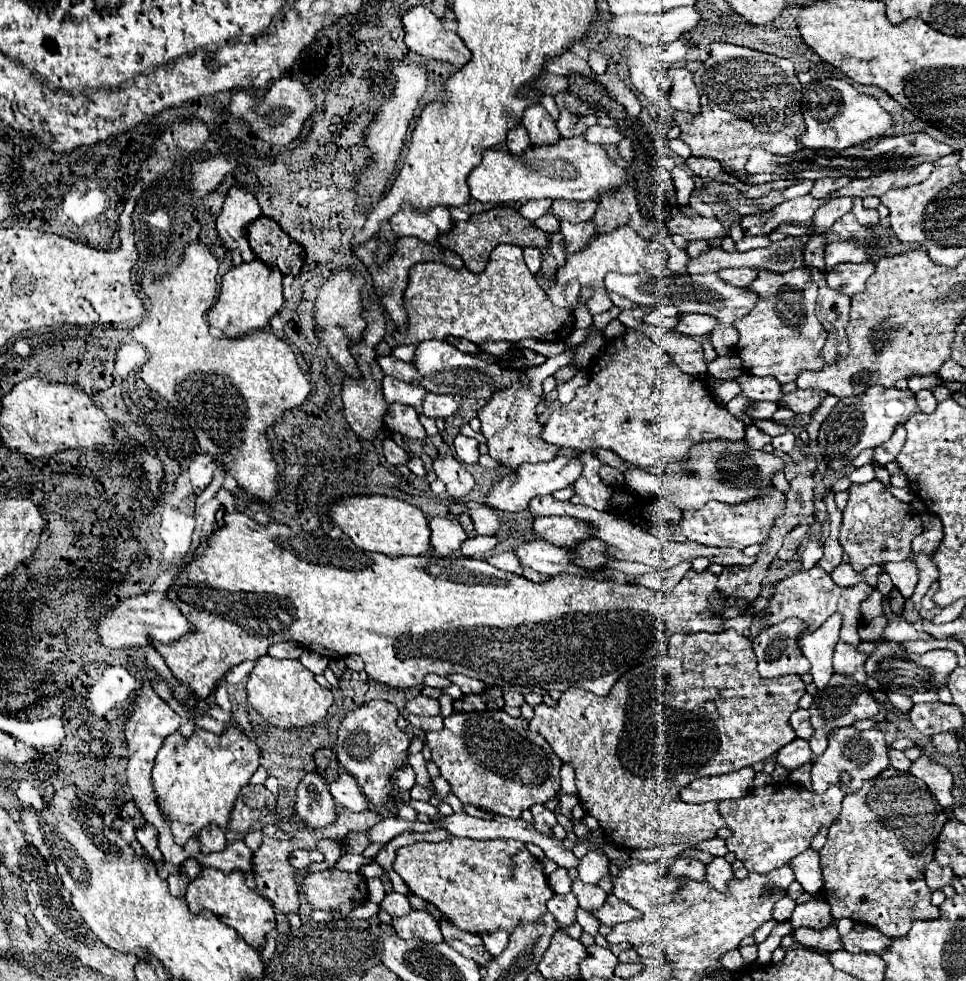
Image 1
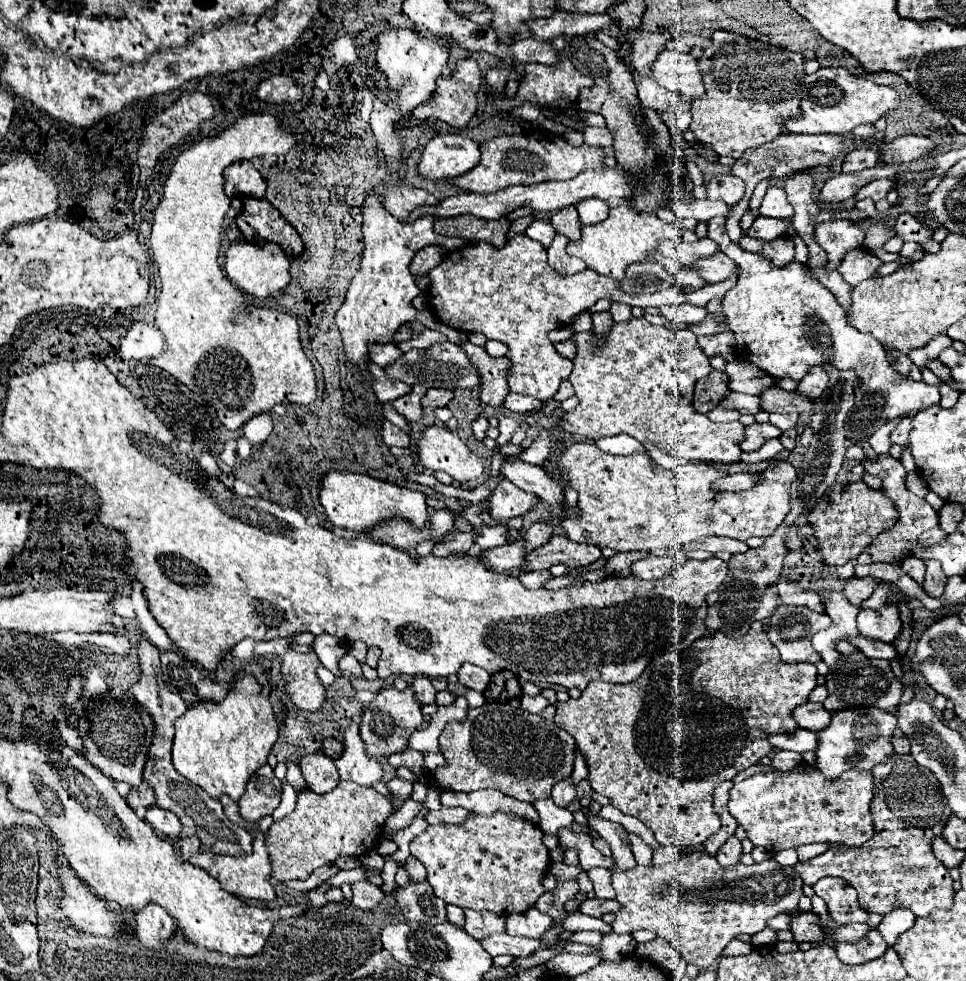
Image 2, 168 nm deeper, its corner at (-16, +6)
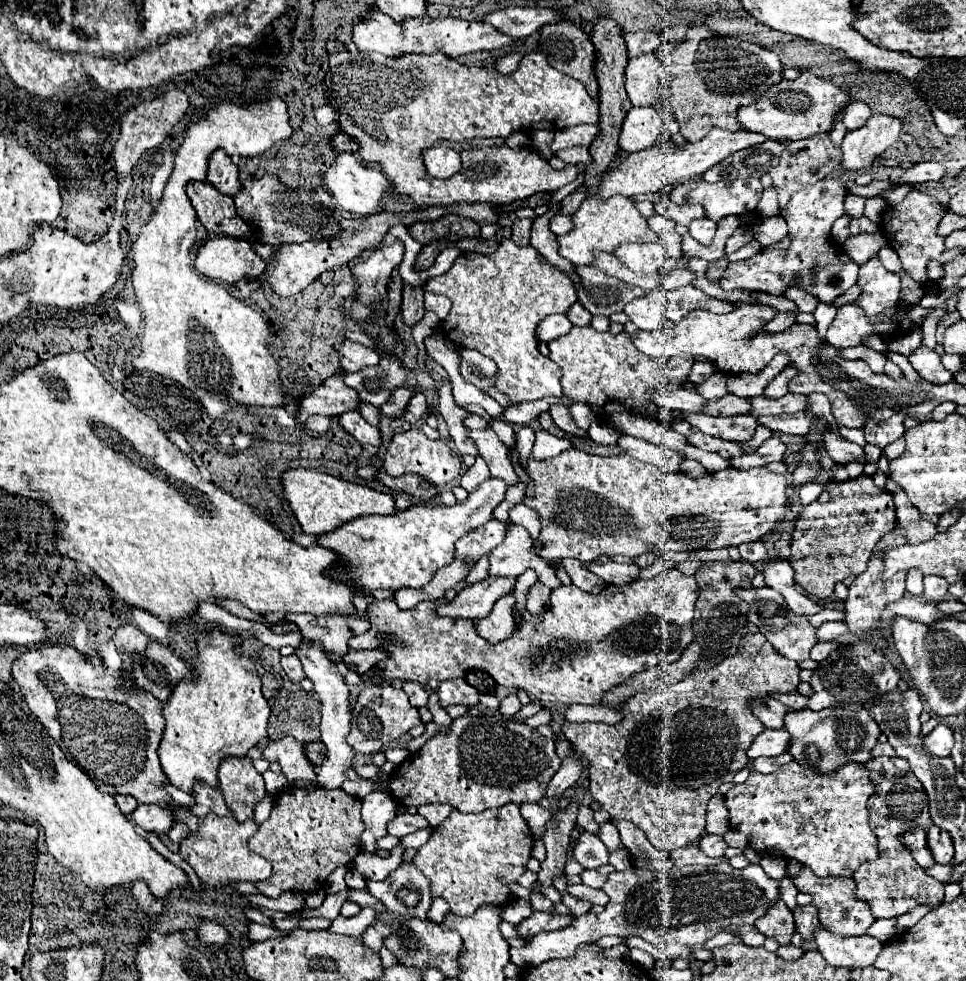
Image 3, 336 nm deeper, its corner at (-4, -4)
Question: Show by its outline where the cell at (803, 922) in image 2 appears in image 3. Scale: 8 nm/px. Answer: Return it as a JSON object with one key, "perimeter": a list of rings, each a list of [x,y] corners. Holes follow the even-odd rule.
{"perimeter":[[[780,899],[780,901],[776,901],[776,905],[772,905],[772,909],[766,911],[766,915],[760,917],[760,921],[756,921],[756,929],[760,933],[764,933],[766,937],[774,937],[778,943],[788,945],[792,939],[792,933],[796,929],[792,911]]]}

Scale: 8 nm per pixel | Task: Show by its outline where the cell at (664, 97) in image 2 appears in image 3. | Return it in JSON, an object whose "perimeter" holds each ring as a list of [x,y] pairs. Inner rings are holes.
{"perimeter":[[[654,107],[630,109],[620,131],[620,149],[636,153],[654,145],[662,131],[662,117]]]}

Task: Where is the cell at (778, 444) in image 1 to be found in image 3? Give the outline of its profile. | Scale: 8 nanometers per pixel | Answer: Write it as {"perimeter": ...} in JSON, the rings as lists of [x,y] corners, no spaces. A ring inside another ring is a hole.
{"perimeter":[[[770,437],[768,441],[764,441],[760,445],[760,449],[756,453],[734,457],[730,461],[730,465],[738,467],[738,469],[750,469],[750,467],[758,467],[758,465],[768,465],[772,461],[782,461],[784,451],[786,451],[786,445],[778,437]]]}

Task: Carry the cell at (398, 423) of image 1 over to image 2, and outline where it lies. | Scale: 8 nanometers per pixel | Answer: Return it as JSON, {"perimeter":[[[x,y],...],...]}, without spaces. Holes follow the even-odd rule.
{"perimeter":[[[416,385],[416,387],[412,389],[412,393],[396,399],[392,405],[394,405],[394,409],[396,409],[400,415],[404,415],[408,421],[418,421],[418,419],[422,419],[422,415],[424,415],[422,397],[426,395],[426,391],[428,391],[428,389],[426,389],[424,385]]]}

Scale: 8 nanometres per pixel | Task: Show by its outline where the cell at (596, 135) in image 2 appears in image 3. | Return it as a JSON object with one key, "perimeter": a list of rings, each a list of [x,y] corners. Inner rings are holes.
{"perimeter":[[[572,147],[572,149],[562,149],[556,153],[558,159],[562,159],[568,165],[580,165],[580,163],[590,163],[592,157],[588,153],[588,147]]]}

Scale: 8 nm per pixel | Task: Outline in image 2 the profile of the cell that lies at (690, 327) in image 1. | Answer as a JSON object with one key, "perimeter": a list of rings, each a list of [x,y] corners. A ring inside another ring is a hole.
{"perimeter":[[[676,305],[676,307],[662,307],[660,313],[664,317],[668,317],[674,323],[684,323],[684,325],[692,325],[692,323],[702,323],[708,315],[708,311],[704,307],[696,307],[696,305]]]}

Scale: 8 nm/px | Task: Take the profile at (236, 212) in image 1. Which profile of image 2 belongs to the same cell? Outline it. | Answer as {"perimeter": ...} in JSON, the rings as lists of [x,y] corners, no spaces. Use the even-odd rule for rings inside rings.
{"perimeter":[[[250,161],[234,163],[234,167],[228,167],[226,171],[226,191],[232,191],[230,197],[236,203],[248,195],[260,199],[266,195],[266,181]]]}

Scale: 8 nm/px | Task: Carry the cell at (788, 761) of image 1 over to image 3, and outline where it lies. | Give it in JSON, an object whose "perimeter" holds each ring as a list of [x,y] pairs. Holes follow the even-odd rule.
{"perimeter":[[[764,729],[750,745],[746,755],[750,759],[756,757],[776,757],[788,751],[788,733],[784,729]]]}

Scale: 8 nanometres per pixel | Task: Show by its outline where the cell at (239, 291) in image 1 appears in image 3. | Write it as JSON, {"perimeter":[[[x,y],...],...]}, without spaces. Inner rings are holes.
{"perimeter":[[[210,235],[208,241],[198,247],[194,267],[218,283],[236,285],[240,279],[258,277],[264,271],[264,261],[244,239]]]}

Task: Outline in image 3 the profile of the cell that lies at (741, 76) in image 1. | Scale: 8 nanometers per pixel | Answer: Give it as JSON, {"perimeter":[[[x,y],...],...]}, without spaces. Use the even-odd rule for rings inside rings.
{"perimeter":[[[704,25],[690,27],[684,41],[670,53],[666,75],[672,77],[670,87],[662,85],[660,101],[680,123],[680,135],[694,143],[706,137],[712,127],[738,131],[736,109],[752,103],[756,93],[764,93],[768,85],[782,79],[782,63],[774,51],[758,43],[734,37],[704,37]]]}

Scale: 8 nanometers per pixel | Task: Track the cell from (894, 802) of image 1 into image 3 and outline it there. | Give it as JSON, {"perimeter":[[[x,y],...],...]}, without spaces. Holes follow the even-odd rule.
{"perimeter":[[[876,757],[866,761],[866,767],[870,769],[872,783],[876,785],[876,793],[872,795],[870,801],[870,825],[878,837],[880,857],[876,861],[860,865],[858,873],[854,873],[858,897],[868,901],[872,915],[876,919],[898,917],[912,911],[918,905],[938,907],[944,899],[944,885],[934,877],[926,875],[926,871],[920,865],[916,865],[916,861],[912,861],[908,849],[900,845],[900,833],[904,833],[908,825],[924,825],[924,827],[932,825],[924,787],[914,777],[906,759]]]}

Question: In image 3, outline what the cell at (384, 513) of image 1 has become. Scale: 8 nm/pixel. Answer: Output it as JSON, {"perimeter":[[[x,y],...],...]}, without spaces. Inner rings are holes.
{"perimeter":[[[288,469],[280,475],[284,497],[290,503],[290,509],[294,511],[300,527],[304,533],[320,535],[326,531],[332,531],[340,527],[344,521],[352,521],[358,515],[392,515],[396,511],[396,505],[390,495],[384,495],[380,491],[368,489],[364,485],[356,485],[332,475],[326,475],[322,471],[314,469]]]}

